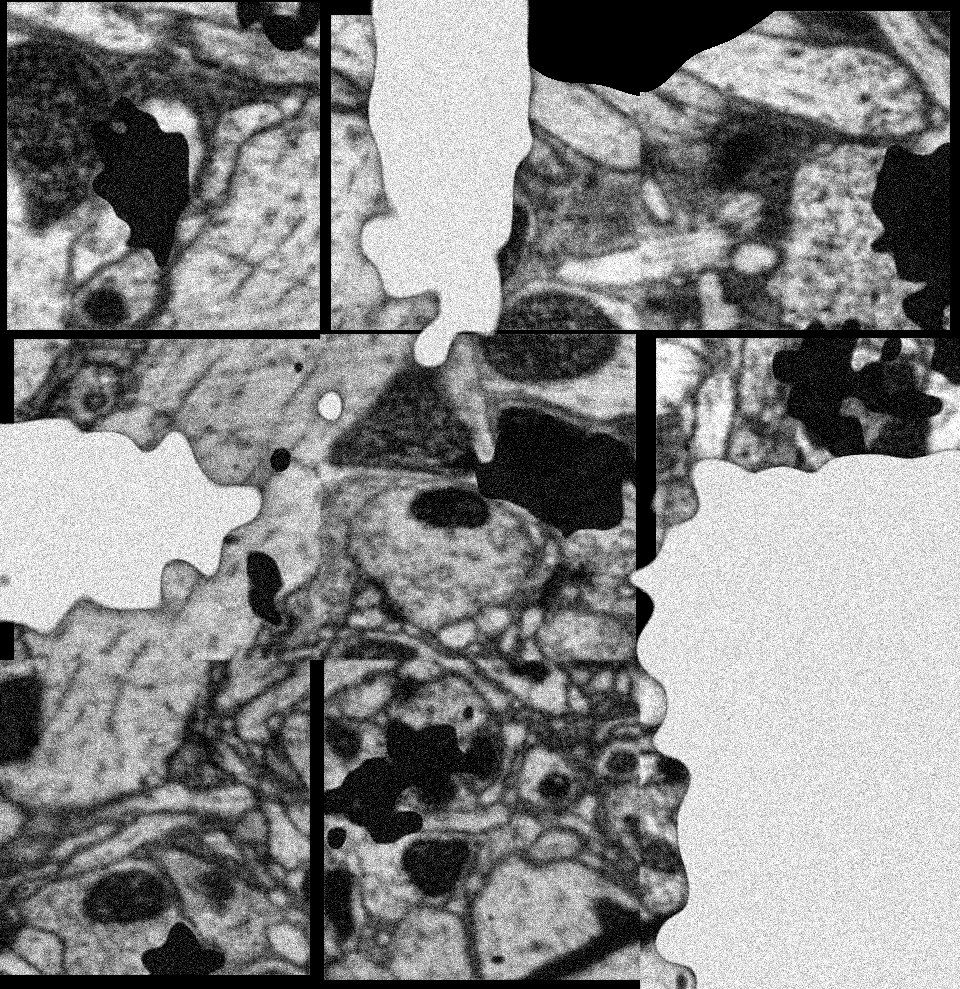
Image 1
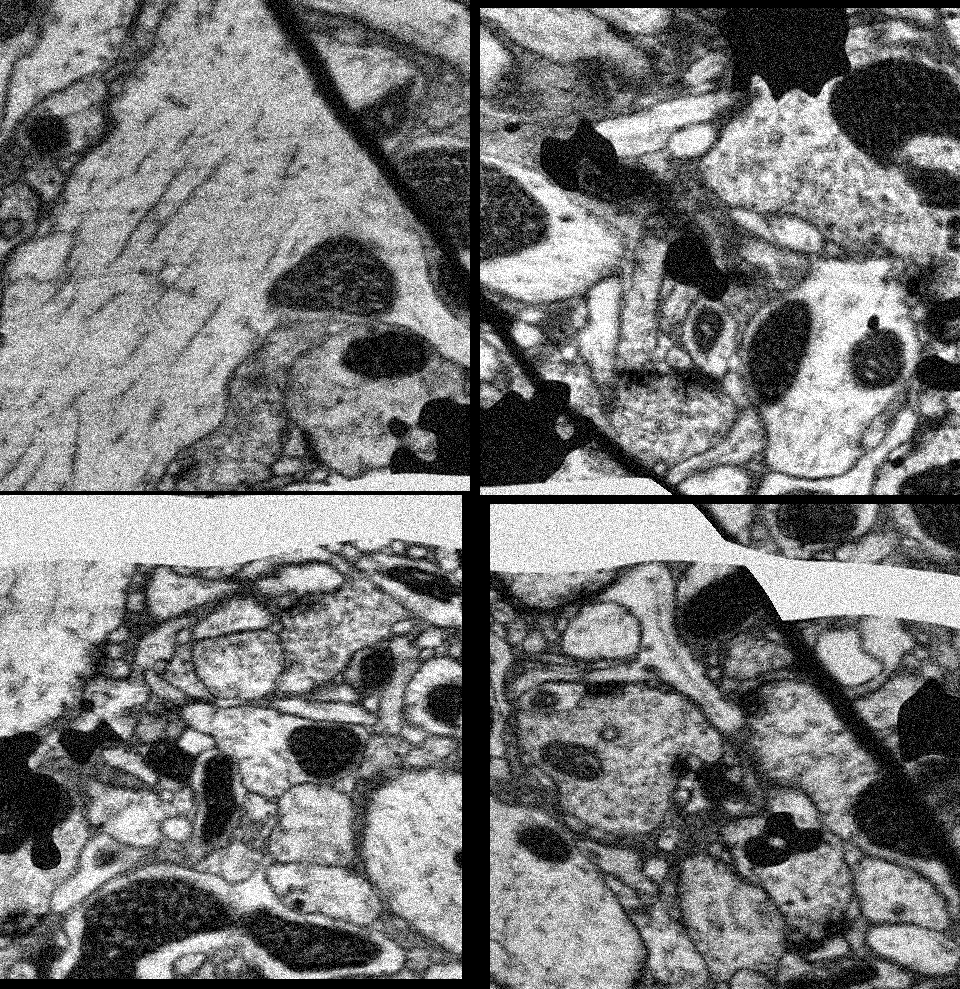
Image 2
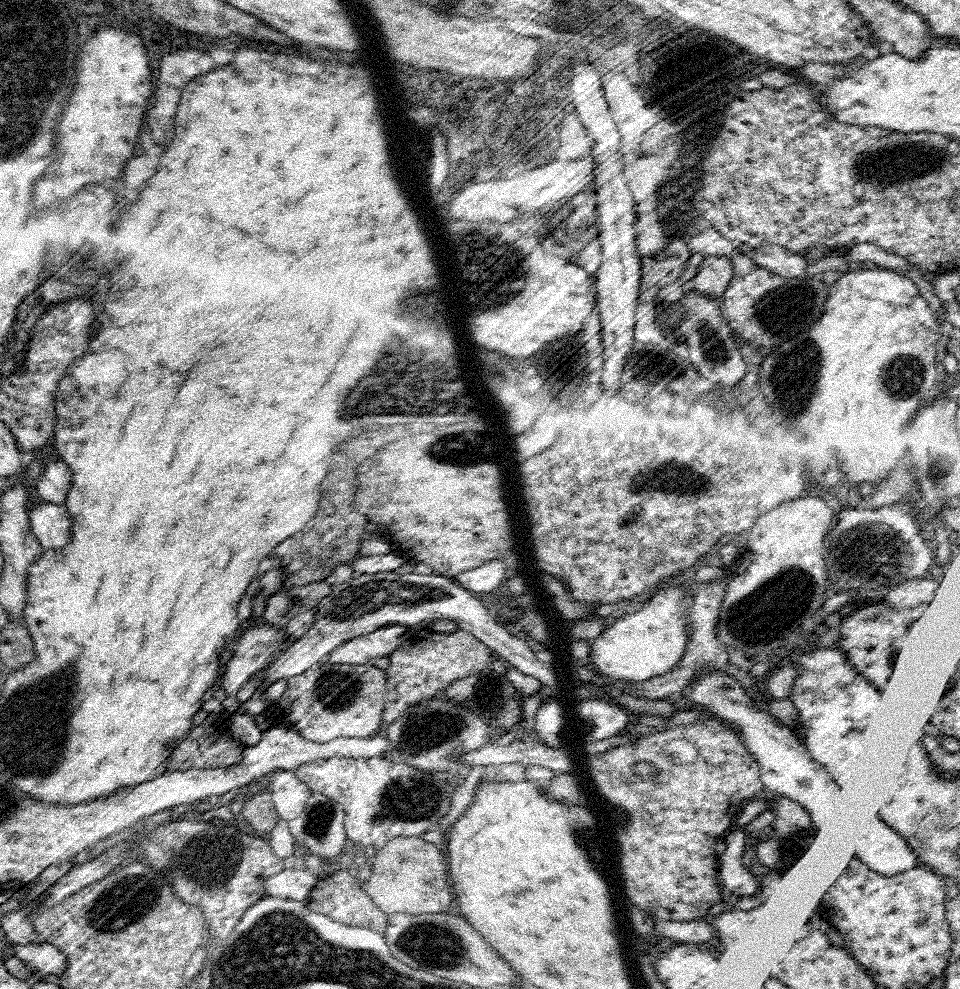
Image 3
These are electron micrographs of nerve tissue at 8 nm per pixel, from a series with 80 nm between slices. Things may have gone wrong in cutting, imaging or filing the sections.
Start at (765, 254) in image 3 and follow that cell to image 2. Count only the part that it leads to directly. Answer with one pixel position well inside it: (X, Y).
(788, 230)

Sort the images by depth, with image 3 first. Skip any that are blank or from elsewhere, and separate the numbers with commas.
3, 1, 2

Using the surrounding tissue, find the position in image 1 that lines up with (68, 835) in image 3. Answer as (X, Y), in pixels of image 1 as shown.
(54, 826)

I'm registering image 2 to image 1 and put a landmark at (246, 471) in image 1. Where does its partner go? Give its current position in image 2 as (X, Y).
(161, 313)

